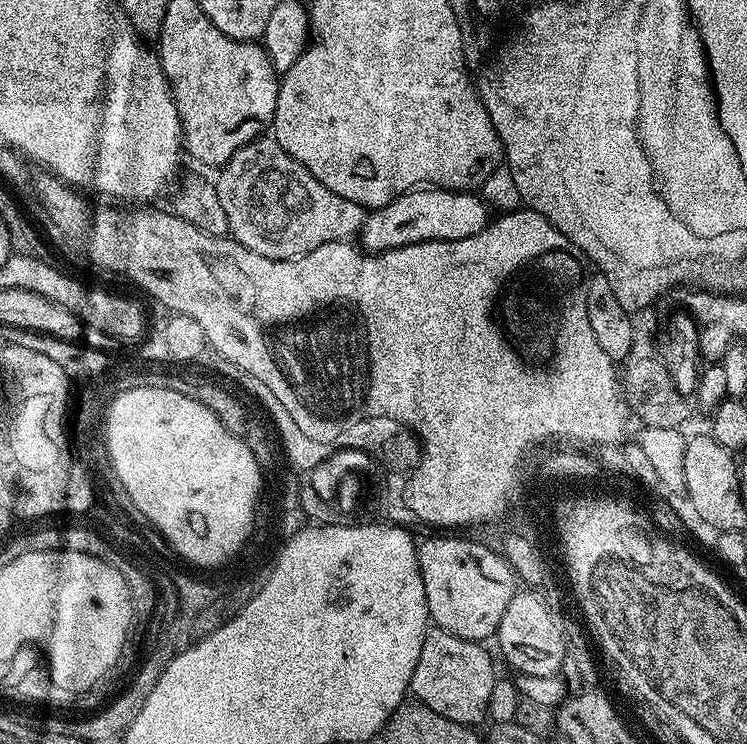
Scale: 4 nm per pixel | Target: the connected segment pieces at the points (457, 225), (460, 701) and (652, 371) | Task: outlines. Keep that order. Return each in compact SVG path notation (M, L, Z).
M431 186L403 192L397 200L391 200L384 208L377 208L367 215L362 229L363 247L368 250L383 250L427 240L470 238L488 227L490 215L488 216L487 207L489 205L472 192L449 192L447 188Z
M429 630L422 642L422 654L418 654L418 666L414 666L412 687L410 689L411 695L419 703L449 719L450 722L464 723L471 726L479 725L479 720L483 721L485 719L491 691L494 690L498 681L498 675L492 670L491 658L480 648L483 647L479 643L463 640L449 632Z
M637 331L630 354L622 364L622 382L625 398L637 421L649 428L680 428L683 425L683 420L688 416L688 404L667 362L660 357L650 333Z

